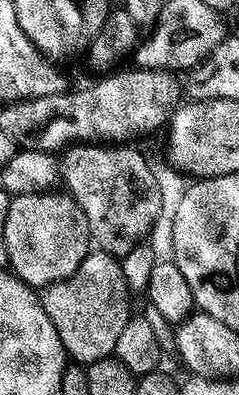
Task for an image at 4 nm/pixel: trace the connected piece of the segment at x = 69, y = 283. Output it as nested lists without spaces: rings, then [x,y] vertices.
[[[96,248],[87,255],[74,276],[43,287],[40,303],[46,308],[46,316],[50,316],[50,324],[58,328],[58,340],[62,340],[73,363],[97,362],[116,353],[118,336],[122,336],[130,317],[130,291],[120,264],[117,255]]]

